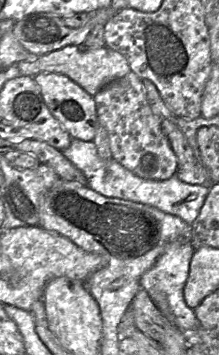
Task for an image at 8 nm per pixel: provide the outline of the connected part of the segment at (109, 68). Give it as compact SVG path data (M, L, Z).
M70 45L40 57L32 56L28 60L16 64L21 76L34 77L38 73L63 74L77 83L88 94L94 96L111 82L123 78L130 72L126 58L108 47L90 49L83 46Z

